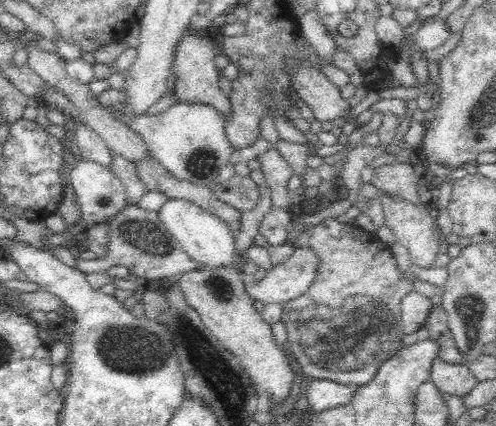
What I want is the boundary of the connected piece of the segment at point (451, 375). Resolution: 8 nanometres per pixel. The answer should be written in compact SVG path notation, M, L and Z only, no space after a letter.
M440 354L432 362L430 382L436 384L444 392L456 392L456 396L470 392L470 388L474 388L478 384L476 378L470 374L468 366L448 364L440 358Z

